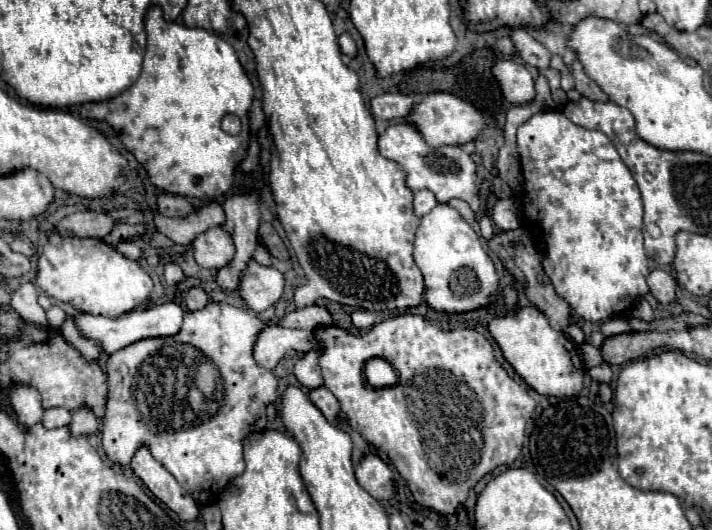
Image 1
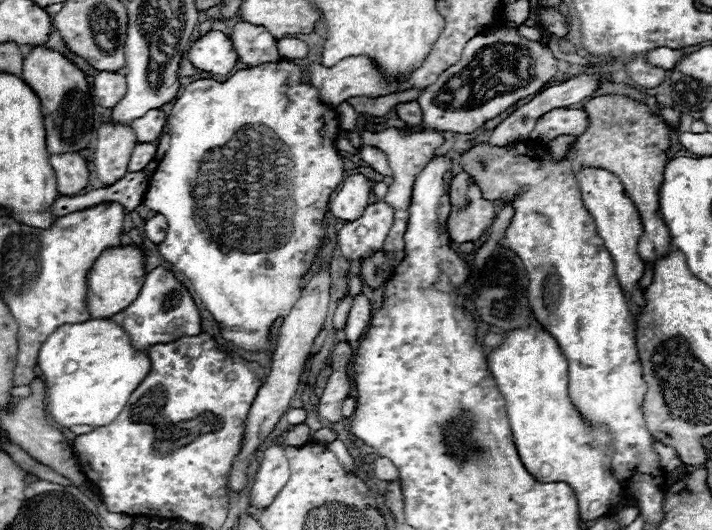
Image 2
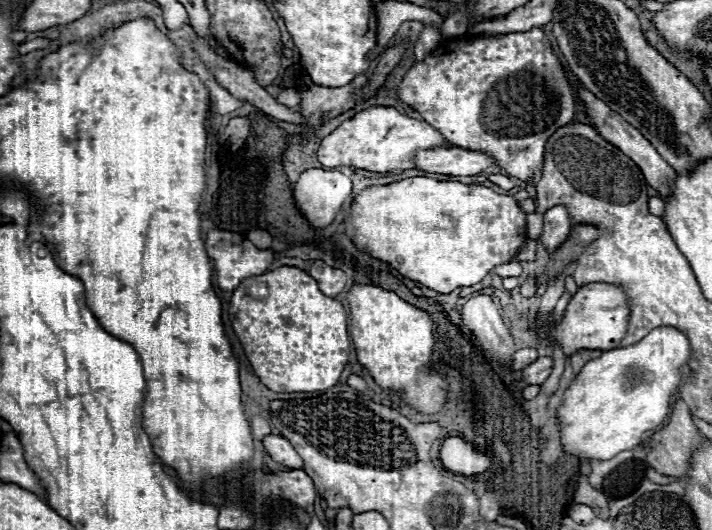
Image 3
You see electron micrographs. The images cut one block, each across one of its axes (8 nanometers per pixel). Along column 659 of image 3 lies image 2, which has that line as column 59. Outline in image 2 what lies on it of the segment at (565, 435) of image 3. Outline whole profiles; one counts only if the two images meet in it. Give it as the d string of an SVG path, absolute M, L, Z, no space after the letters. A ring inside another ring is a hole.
M110 318L88 320L82 324L66 324L52 332L42 344L38 354L38 374L46 386L46 412L52 422L64 428L86 424L92 428L106 426L118 418L126 406L130 394L150 372L150 358L144 352L138 352L122 326Z

